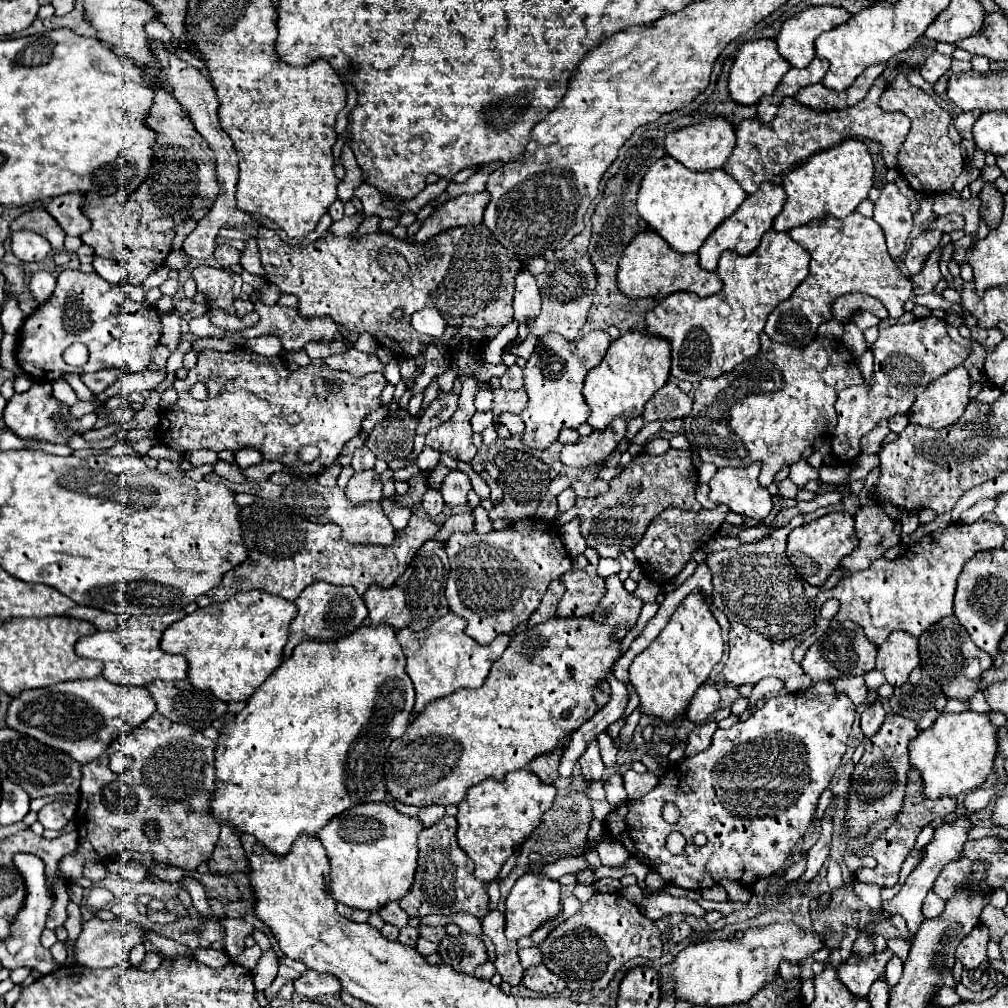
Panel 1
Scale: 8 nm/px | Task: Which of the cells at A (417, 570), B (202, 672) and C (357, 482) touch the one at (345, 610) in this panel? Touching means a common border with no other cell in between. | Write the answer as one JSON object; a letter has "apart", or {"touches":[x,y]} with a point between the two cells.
{"A":{"touches":[366,607]},"B":{"touches":[289,627]},"C":"apart"}

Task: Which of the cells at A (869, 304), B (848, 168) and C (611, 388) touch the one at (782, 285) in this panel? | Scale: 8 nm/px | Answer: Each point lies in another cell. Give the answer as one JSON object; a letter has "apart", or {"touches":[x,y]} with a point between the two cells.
{"A":"apart","B":{"touches":[779,231]},"C":{"touches":[668,345]}}

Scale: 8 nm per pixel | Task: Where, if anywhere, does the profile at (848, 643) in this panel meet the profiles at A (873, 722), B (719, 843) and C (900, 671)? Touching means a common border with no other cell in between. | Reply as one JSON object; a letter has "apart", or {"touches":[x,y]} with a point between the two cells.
{"A":"apart","B":{"touches":[820,680]},"C":{"touches":[875,656]}}

